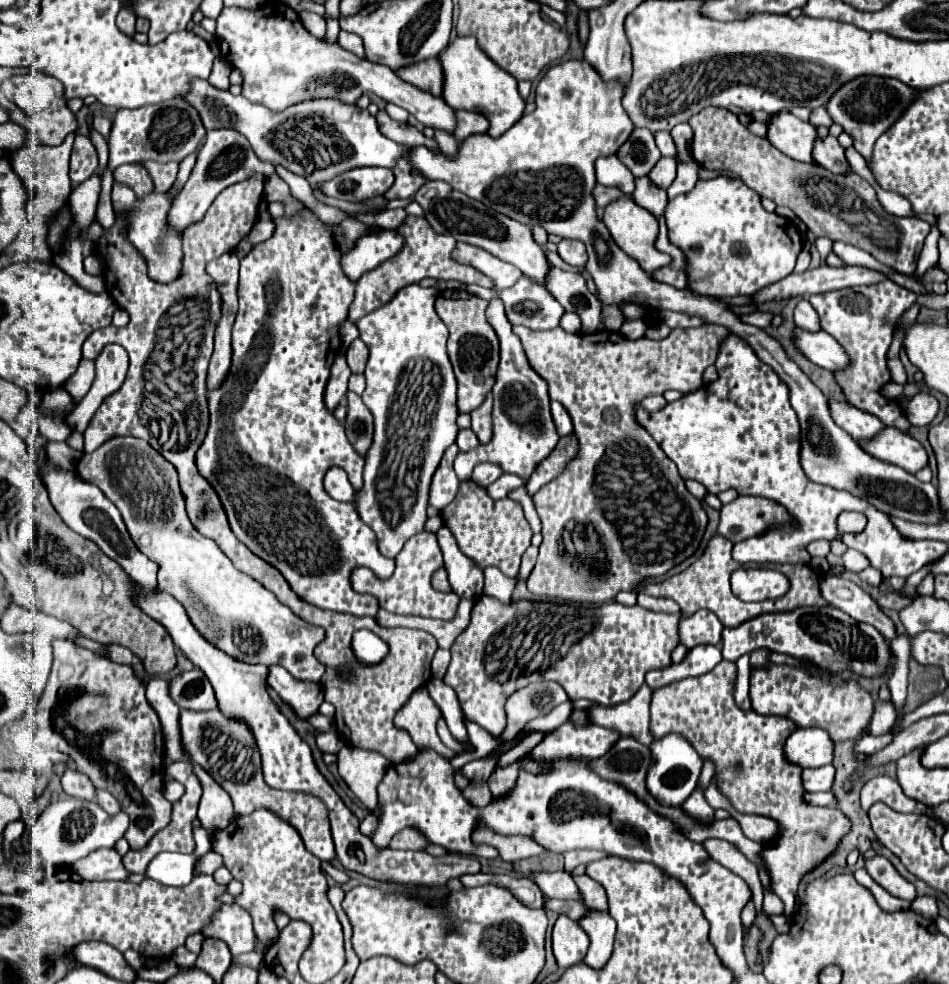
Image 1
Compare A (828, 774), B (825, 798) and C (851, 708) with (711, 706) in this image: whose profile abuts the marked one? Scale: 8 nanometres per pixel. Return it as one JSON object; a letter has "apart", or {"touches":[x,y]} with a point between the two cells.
{"A":{"touches":[802,781]},"B":{"touches":[814,804]},"C":{"touches":[776,714]}}

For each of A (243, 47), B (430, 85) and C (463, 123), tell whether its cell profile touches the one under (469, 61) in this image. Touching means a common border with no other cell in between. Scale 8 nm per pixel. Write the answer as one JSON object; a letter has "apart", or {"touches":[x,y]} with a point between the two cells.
{"A":{"touches":[447,103]},"B":{"touches":[443,75]},"C":{"touches":[477,112]}}

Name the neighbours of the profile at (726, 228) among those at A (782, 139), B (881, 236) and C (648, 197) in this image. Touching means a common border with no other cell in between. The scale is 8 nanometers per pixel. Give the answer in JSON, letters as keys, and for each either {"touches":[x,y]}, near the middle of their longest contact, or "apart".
{"A":"apart","B":{"touches":[749,187]},"C":{"touches":[665,207]}}

